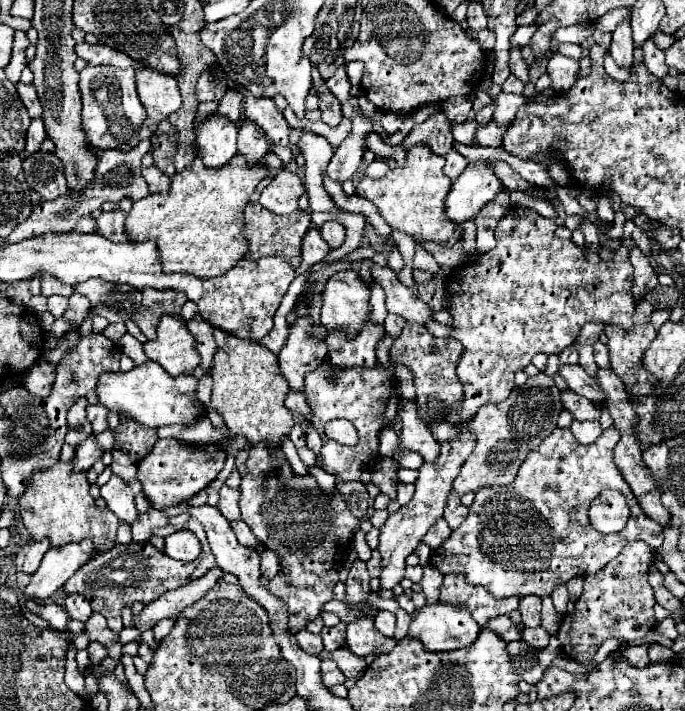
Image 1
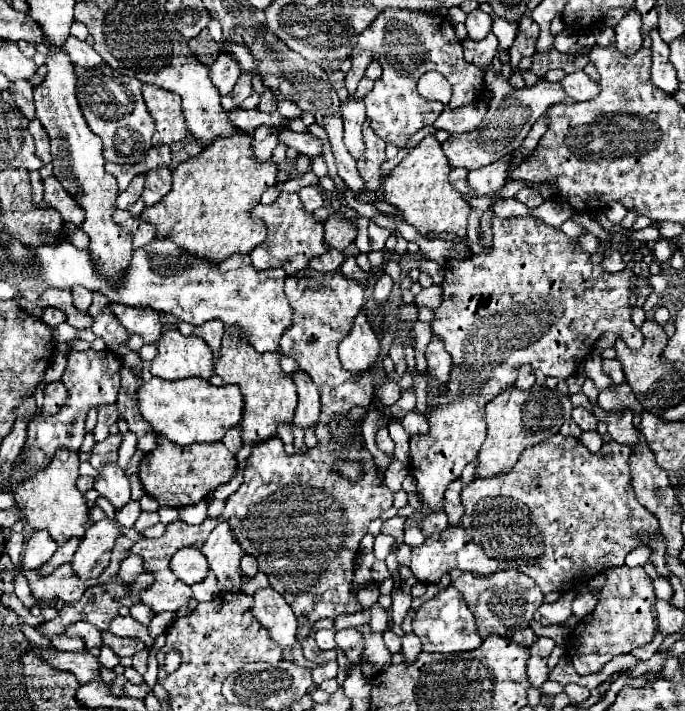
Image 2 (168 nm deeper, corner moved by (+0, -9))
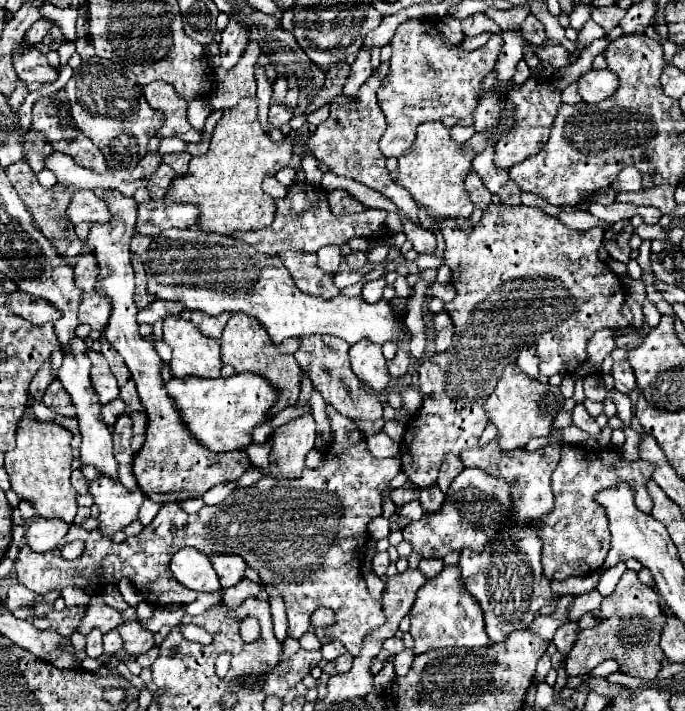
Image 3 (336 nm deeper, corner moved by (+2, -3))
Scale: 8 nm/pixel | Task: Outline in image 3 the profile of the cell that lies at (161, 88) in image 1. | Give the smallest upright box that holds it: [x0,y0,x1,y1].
[144,81,202,143]

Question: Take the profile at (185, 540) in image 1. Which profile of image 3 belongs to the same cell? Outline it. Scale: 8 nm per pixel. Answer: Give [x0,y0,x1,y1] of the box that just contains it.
[170,547,220,591]

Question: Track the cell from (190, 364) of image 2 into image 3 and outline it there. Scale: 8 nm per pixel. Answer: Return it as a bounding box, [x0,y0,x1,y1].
[162,317,220,377]

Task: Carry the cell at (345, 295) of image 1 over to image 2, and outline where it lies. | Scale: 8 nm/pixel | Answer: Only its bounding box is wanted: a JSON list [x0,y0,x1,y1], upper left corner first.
[338,311,380,373]

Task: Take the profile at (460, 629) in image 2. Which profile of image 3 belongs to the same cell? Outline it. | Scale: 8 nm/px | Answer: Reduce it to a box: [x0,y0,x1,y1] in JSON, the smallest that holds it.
[410,567,492,653]

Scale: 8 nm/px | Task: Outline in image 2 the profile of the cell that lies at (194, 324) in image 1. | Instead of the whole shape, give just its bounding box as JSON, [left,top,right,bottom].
[194,321,224,357]

